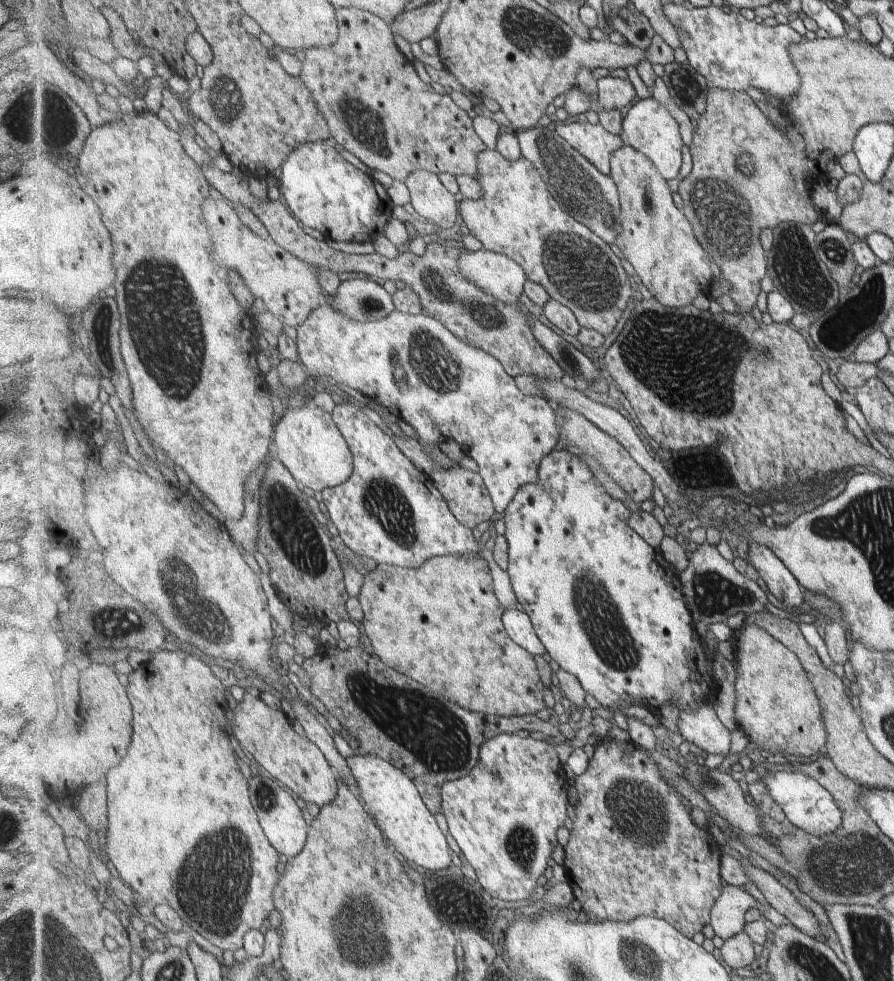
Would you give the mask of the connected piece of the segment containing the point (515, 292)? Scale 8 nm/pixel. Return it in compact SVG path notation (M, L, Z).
M486 248L477 251L464 250L460 256L460 268L462 268L462 274L470 282L480 286L490 296L508 305L518 306L520 304L519 299L524 292L524 282L528 280L528 277L525 268L516 259Z

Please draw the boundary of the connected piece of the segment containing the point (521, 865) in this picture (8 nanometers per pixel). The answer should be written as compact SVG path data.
M517 733L498 734L482 746L480 766L476 766L468 776L445 786L443 812L450 834L460 843L484 888L500 900L528 900L536 886L545 882L544 874L554 864L552 856L560 844L558 830L566 828L566 820L571 818L568 812L570 781L556 745L552 740L534 735L522 738Z

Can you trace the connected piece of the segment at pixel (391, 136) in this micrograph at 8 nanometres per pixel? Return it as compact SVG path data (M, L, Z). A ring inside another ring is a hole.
M354 6L337 7L337 15L341 23L340 42L330 49L305 51L306 60L300 76L314 92L322 114L326 114L326 122L332 126L335 140L372 170L390 174L400 182L407 183L418 170L477 178L480 154L489 146L478 134L475 118L460 108L451 95L436 92L430 83L420 78L414 61L401 49L386 19Z

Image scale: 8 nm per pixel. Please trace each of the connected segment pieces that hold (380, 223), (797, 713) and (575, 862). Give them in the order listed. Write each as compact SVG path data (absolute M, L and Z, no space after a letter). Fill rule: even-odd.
M322 141L302 144L300 148L294 150L283 166L279 185L283 200L303 225L315 228L327 238L331 237L338 241L364 243L373 241L376 236L385 236L391 212L394 212L394 202L382 182L374 175L356 168L341 156L335 147L325 145Z
M746 622L739 631L734 631L732 643L739 660L735 688L736 719L741 730L752 736L757 744L762 744L762 748L772 750L764 756L773 760L809 760L824 752L829 734L822 716L822 702L798 654L794 654L786 643L780 642L768 630ZM776 750L784 753L775 753Z
M604 737L598 744L595 754L591 760L589 771L577 778L574 785L578 791L578 803L575 805L576 818L573 819L574 827L570 831L570 844L566 847L566 857L564 865L570 874L570 885L578 901L583 904L585 912L592 921L604 921L613 919L618 921L632 922L640 916L656 916L670 922L683 931L686 936L693 938L698 932L703 932L706 925L712 924L714 908L718 900L722 898L724 884L722 884L722 848L718 844L707 828L694 824L692 818L691 802L687 798L682 798L680 792L672 790L668 782L659 770L659 765L647 756L645 748L632 742L622 742L610 737Z

